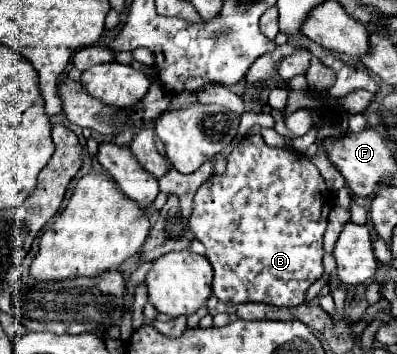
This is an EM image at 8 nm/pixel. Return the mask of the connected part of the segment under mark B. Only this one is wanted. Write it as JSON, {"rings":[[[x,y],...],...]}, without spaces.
{"rings":[[[260,133],[250,135],[248,139],[240,141],[234,151],[226,157],[228,167],[222,175],[214,175],[208,181],[204,181],[196,195],[194,195],[194,209],[190,215],[190,229],[194,231],[196,239],[200,243],[204,243],[206,247],[206,259],[210,261],[212,269],[214,269],[214,281],[212,281],[212,291],[214,295],[226,303],[226,305],[240,305],[240,303],[266,303],[266,305],[276,305],[276,307],[296,307],[304,301],[308,287],[322,275],[324,267],[322,267],[322,255],[324,255],[324,231],[326,231],[326,221],[328,221],[328,213],[332,207],[332,193],[326,185],[326,181],[322,179],[320,171],[316,169],[316,165],[302,153],[296,151],[288,151],[288,149],[276,149],[276,147],[268,147],[262,139]]]}

